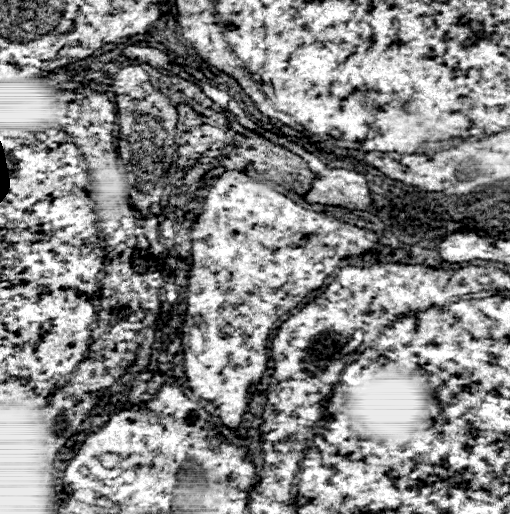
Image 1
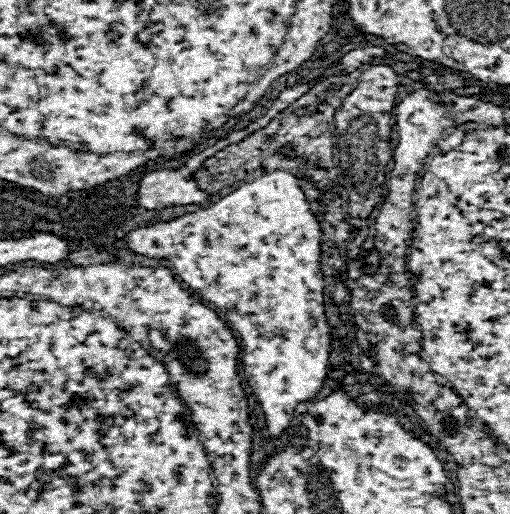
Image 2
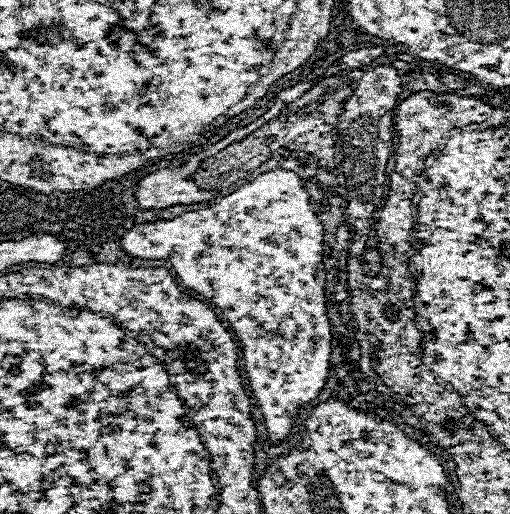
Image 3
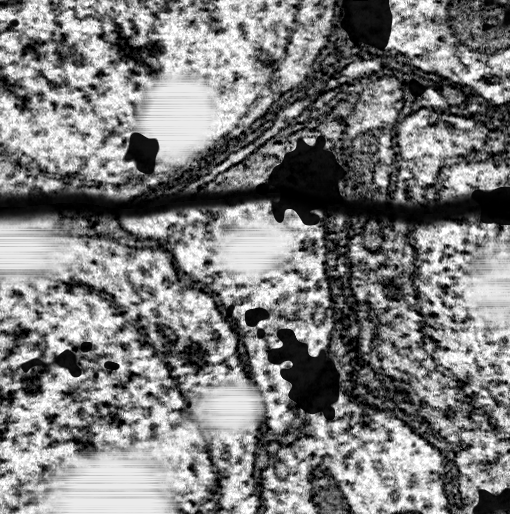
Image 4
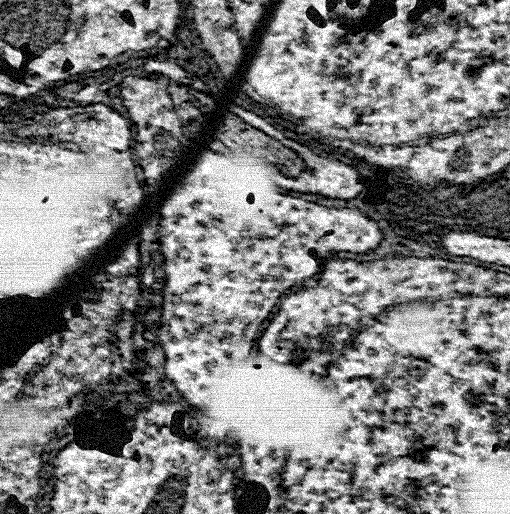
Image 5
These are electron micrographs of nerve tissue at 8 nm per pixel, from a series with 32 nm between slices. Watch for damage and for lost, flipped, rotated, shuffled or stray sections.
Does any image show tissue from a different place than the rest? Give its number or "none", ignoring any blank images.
none

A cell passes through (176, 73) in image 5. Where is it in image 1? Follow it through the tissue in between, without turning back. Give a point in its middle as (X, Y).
(150, 55)

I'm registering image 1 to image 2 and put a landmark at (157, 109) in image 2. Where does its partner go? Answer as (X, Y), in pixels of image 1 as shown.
(352, 109)

